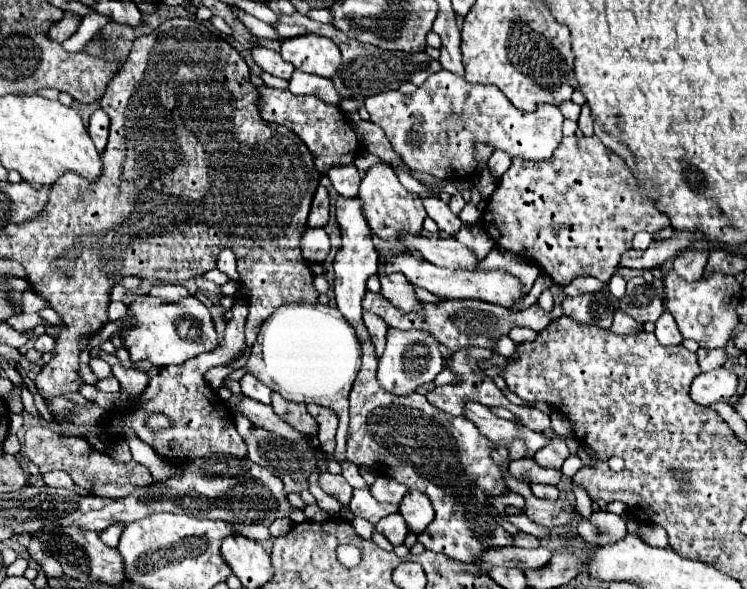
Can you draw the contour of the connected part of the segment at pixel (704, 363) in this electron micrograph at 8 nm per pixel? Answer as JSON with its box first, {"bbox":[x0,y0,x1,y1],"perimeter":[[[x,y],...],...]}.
{"bbox":[697,349,727,373],"perimeter":[[[699,349],[697,357],[699,357],[699,367],[703,373],[717,369],[717,367],[723,367],[727,363],[725,349]]]}

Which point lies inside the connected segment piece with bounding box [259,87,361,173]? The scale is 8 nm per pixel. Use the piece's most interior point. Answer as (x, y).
(326, 130)

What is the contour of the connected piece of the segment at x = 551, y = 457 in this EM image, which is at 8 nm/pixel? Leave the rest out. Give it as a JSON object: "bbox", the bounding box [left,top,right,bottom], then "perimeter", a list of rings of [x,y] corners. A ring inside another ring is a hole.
{"bbox":[535,429,569,471],"perimeter":[[[545,429],[543,433],[549,435],[549,443],[535,453],[535,461],[541,467],[549,467],[549,469],[561,471],[563,461],[569,457],[569,447],[567,447],[565,439],[559,433],[555,433],[553,429]]]}

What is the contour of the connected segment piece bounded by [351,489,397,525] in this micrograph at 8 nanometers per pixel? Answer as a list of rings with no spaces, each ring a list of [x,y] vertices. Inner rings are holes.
[[[355,489],[353,499],[351,499],[351,511],[353,511],[355,517],[363,517],[363,519],[367,519],[369,523],[375,525],[383,515],[395,513],[397,507],[377,503],[373,499],[373,495],[369,493],[369,489]]]

